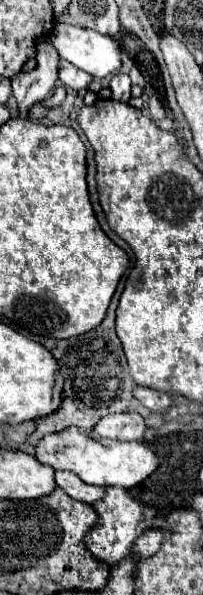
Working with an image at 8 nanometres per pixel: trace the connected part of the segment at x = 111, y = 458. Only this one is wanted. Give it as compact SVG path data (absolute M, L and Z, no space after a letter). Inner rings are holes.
M75 426L41 438L35 448L35 458L53 470L69 470L77 474L85 484L121 488L133 488L141 484L159 466L159 458L143 442L117 442L107 438L93 440L93 436L77 430Z

